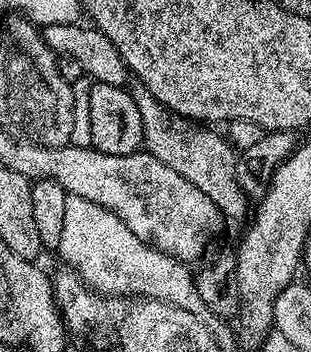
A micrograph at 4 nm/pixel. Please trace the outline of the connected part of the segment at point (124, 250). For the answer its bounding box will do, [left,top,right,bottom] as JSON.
[56,197,198,309]

